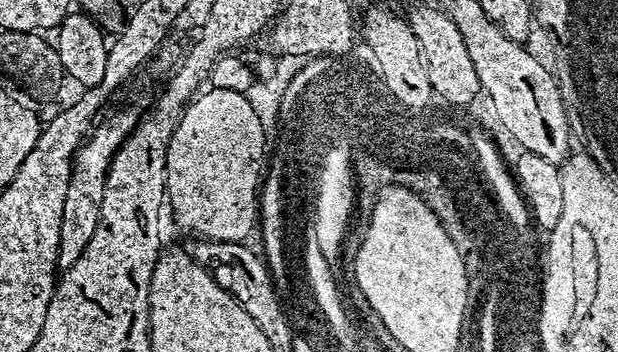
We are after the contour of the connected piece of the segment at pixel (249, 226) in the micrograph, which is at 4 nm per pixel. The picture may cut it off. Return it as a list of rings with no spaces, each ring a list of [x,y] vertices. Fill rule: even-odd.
[[[210,88],[209,93],[202,92],[189,102],[185,114],[181,116],[181,121],[177,124],[177,130],[173,133],[173,138],[169,140],[169,150],[167,151],[167,167],[165,168],[165,188],[167,190],[167,205],[173,208],[173,217],[186,229],[201,239],[211,241],[240,241],[246,240],[245,236],[249,232],[254,232],[259,221],[259,182],[263,177],[263,162],[267,157],[267,129],[262,123],[259,114],[253,110],[250,99],[244,93],[235,91],[223,91],[222,89]]]

